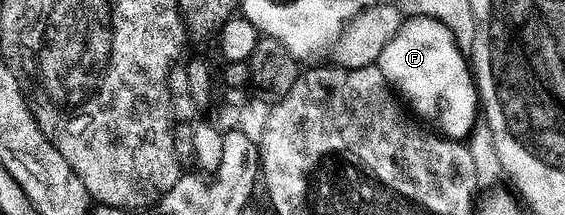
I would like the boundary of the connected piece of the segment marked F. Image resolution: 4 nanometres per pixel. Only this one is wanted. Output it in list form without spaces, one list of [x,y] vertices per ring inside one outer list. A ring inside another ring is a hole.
[[[407,18],[402,31],[380,54],[376,66],[383,71],[395,92],[405,100],[409,110],[419,120],[425,121],[448,139],[466,141],[474,134],[480,123],[478,84],[474,80],[472,63],[467,52],[457,43],[457,37],[448,25],[432,18]]]

